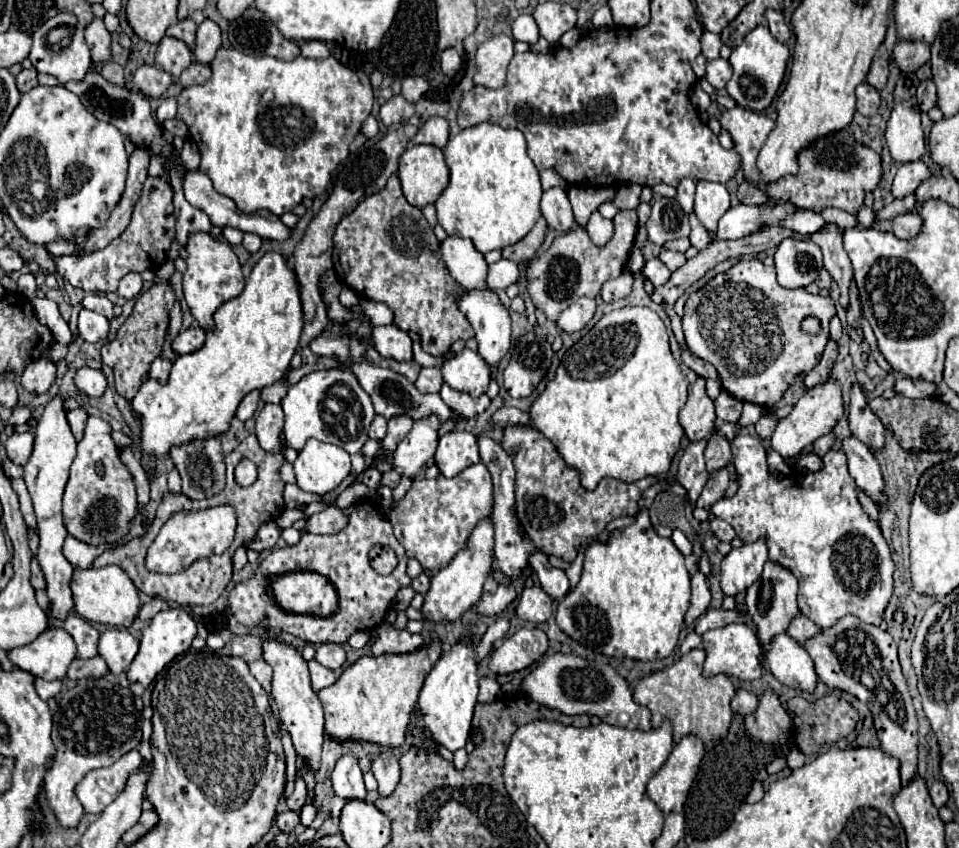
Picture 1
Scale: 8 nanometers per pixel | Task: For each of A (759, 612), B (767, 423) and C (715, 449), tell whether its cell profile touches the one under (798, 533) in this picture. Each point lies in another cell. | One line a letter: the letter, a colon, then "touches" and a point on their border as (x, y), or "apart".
A: touches (794, 577)
B: touches (761, 438)
C: touches (730, 451)

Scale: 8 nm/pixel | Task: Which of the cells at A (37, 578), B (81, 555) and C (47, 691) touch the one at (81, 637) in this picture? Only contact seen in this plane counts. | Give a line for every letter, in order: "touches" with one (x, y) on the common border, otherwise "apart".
A: apart
B: apart
C: apart

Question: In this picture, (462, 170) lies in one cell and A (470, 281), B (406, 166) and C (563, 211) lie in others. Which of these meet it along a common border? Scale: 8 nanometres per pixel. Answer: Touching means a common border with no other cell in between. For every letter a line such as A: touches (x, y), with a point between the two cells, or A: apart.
A: touches (468, 239)
B: touches (449, 175)
C: touches (539, 204)

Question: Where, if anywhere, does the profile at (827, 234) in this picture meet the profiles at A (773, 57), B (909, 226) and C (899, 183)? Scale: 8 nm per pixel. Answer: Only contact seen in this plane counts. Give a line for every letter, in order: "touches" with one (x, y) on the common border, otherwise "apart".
A: apart
B: apart
C: apart

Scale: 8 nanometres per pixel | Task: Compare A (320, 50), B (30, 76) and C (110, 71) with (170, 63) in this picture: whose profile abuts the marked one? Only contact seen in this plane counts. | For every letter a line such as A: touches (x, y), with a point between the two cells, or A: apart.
A: apart
B: apart
C: apart

